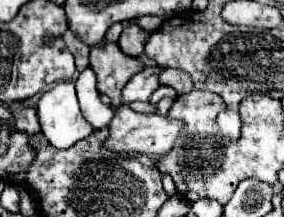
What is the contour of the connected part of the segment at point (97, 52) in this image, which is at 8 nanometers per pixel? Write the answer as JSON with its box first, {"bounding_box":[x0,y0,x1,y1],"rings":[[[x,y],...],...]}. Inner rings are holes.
{"bounding_box":[90,43,144,109],"rings":[[[108,43],[106,47],[92,47],[90,67],[98,77],[98,91],[108,95],[116,109],[124,85],[144,69],[144,63],[136,57],[124,55],[116,43]]]}

